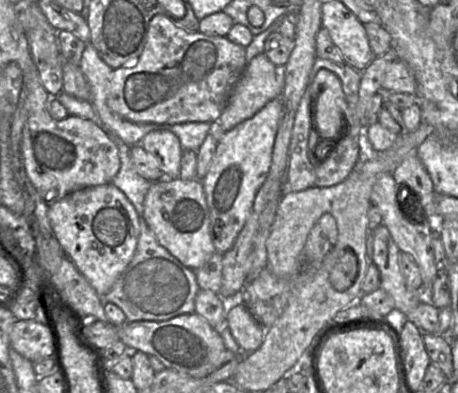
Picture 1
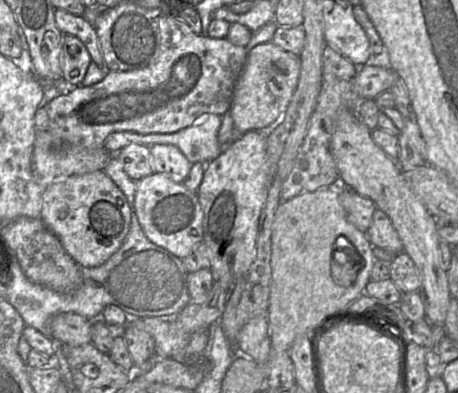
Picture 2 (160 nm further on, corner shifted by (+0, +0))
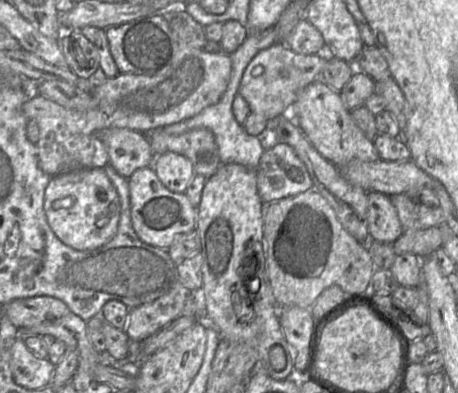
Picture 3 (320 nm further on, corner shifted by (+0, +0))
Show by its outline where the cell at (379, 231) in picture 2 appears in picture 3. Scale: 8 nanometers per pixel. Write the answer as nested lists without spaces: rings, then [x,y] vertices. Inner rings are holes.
[[[367,192],[367,221],[371,240],[393,244],[404,233],[391,198],[380,192]]]

